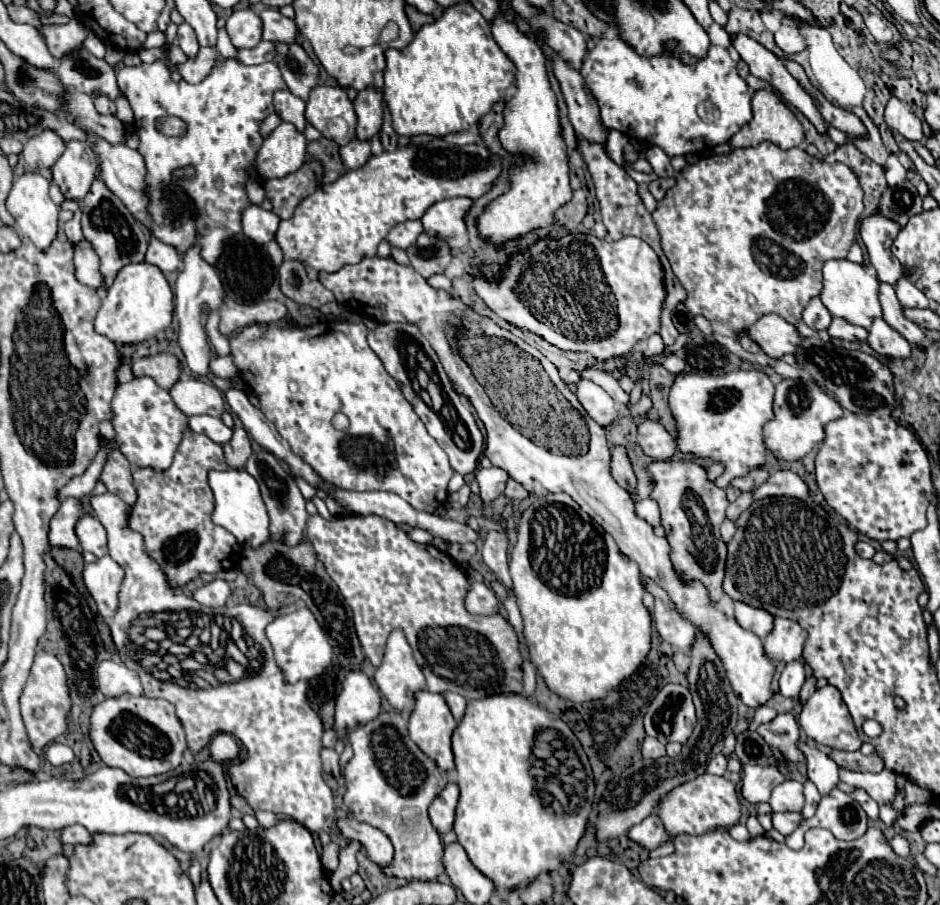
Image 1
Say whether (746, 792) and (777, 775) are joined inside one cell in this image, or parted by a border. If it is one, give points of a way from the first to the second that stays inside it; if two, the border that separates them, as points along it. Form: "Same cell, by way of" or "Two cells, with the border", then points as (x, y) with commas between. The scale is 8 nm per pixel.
Same cell, by way of (763, 786)

